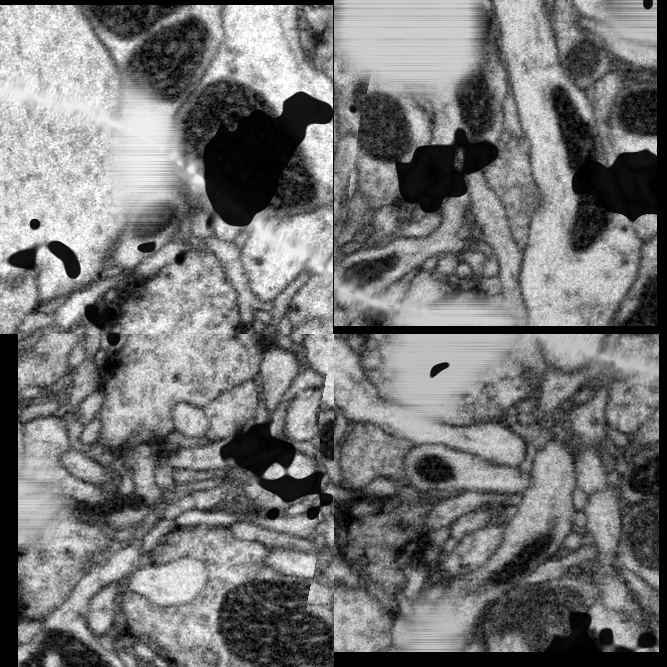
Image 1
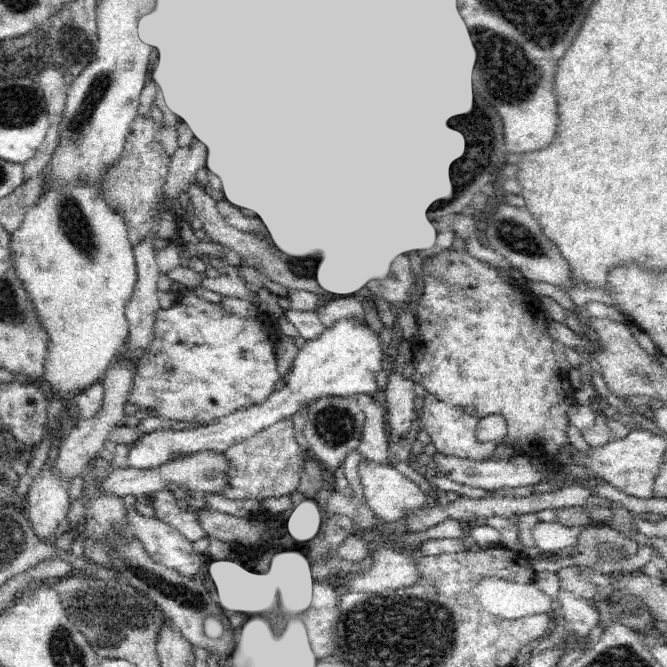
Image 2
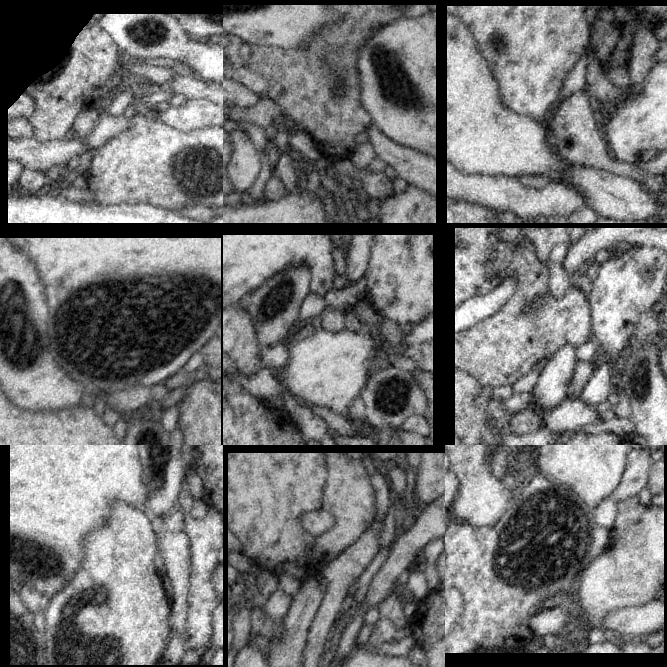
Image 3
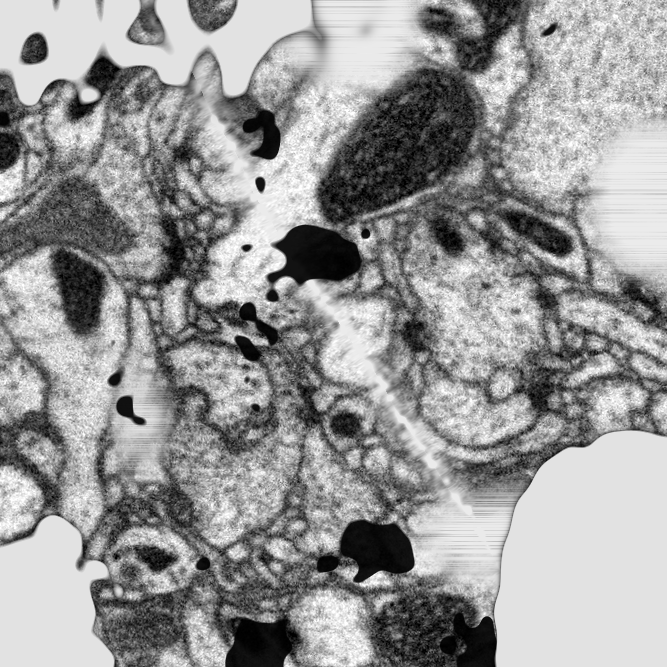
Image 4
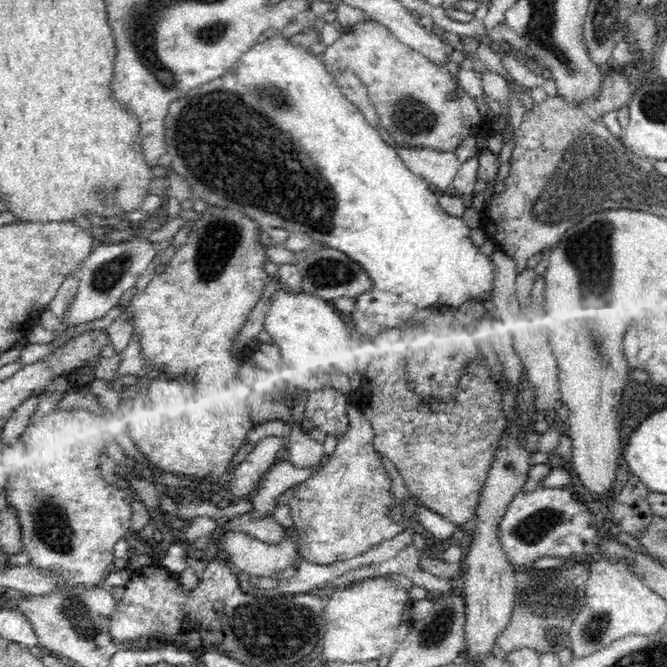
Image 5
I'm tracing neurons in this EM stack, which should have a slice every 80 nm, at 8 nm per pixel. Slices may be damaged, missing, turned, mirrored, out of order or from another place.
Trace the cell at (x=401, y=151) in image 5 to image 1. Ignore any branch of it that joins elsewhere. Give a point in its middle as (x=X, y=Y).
(x=466, y=89)

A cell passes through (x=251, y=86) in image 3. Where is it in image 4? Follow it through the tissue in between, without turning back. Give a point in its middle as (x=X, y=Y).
(x=136, y=125)

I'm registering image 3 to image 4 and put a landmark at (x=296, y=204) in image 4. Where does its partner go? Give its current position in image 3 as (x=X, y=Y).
(x=228, y=257)

